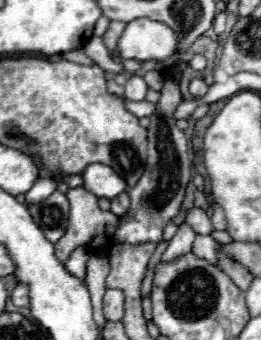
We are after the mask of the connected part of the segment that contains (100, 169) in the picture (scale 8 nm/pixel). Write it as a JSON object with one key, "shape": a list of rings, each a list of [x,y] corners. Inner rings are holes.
{"shape":[[[89,164],[83,172],[83,188],[93,192],[97,198],[109,198],[113,200],[119,196],[119,192],[127,190],[127,184],[123,184],[123,178],[105,164]]]}

